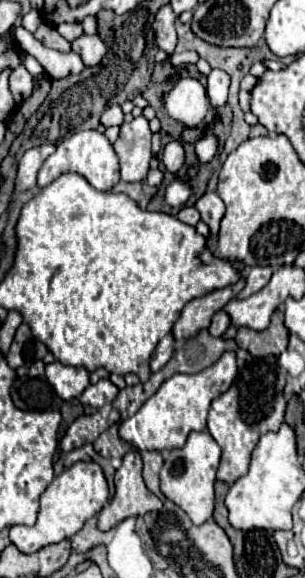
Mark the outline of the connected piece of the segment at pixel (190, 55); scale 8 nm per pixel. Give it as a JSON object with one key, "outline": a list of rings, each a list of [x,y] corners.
{"outline":[[[184,51],[184,53],[174,53],[172,57],[170,57],[170,61],[172,61],[172,65],[174,67],[180,67],[180,65],[190,65],[190,63],[196,63],[200,57],[198,57],[198,53],[194,53],[194,51]]]}

